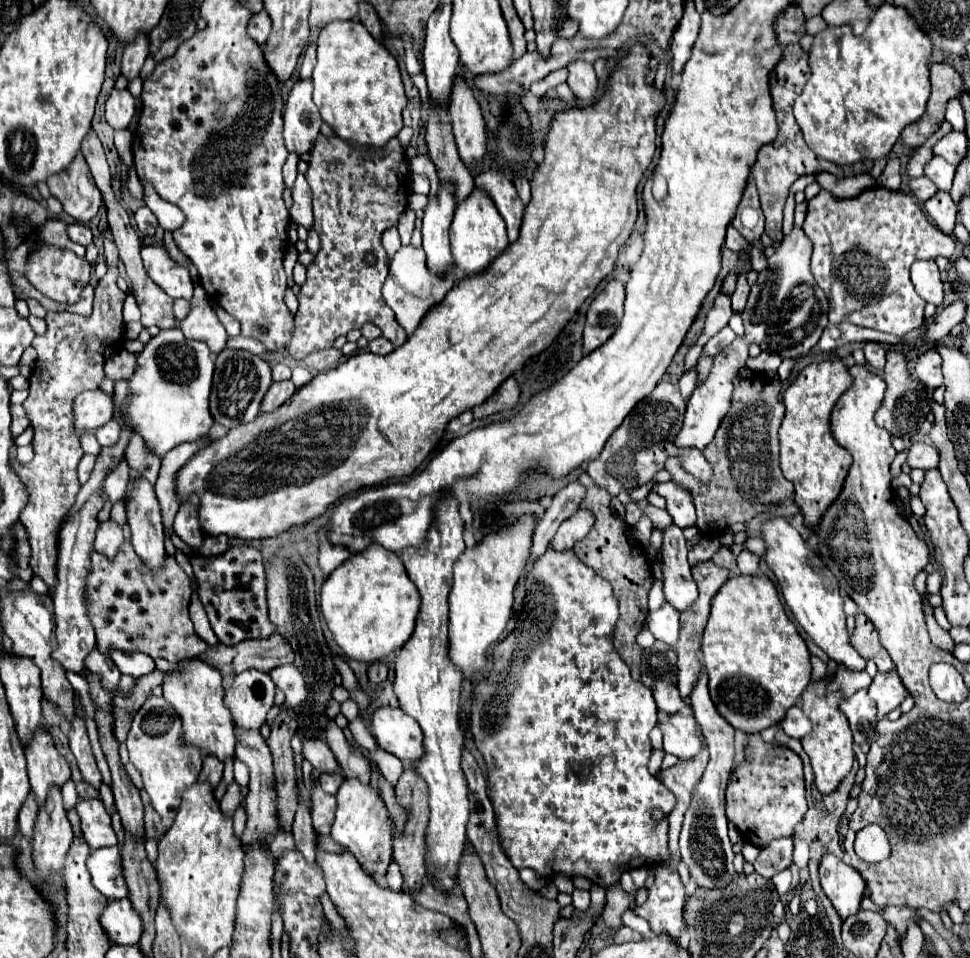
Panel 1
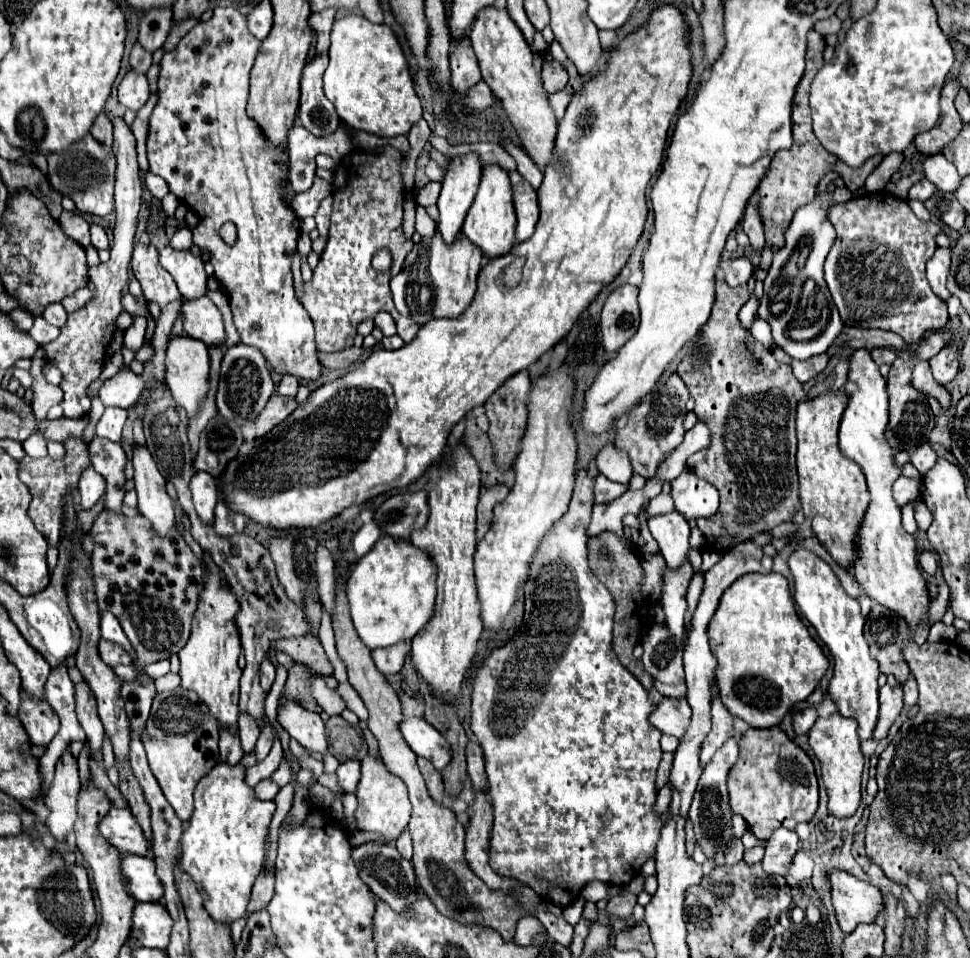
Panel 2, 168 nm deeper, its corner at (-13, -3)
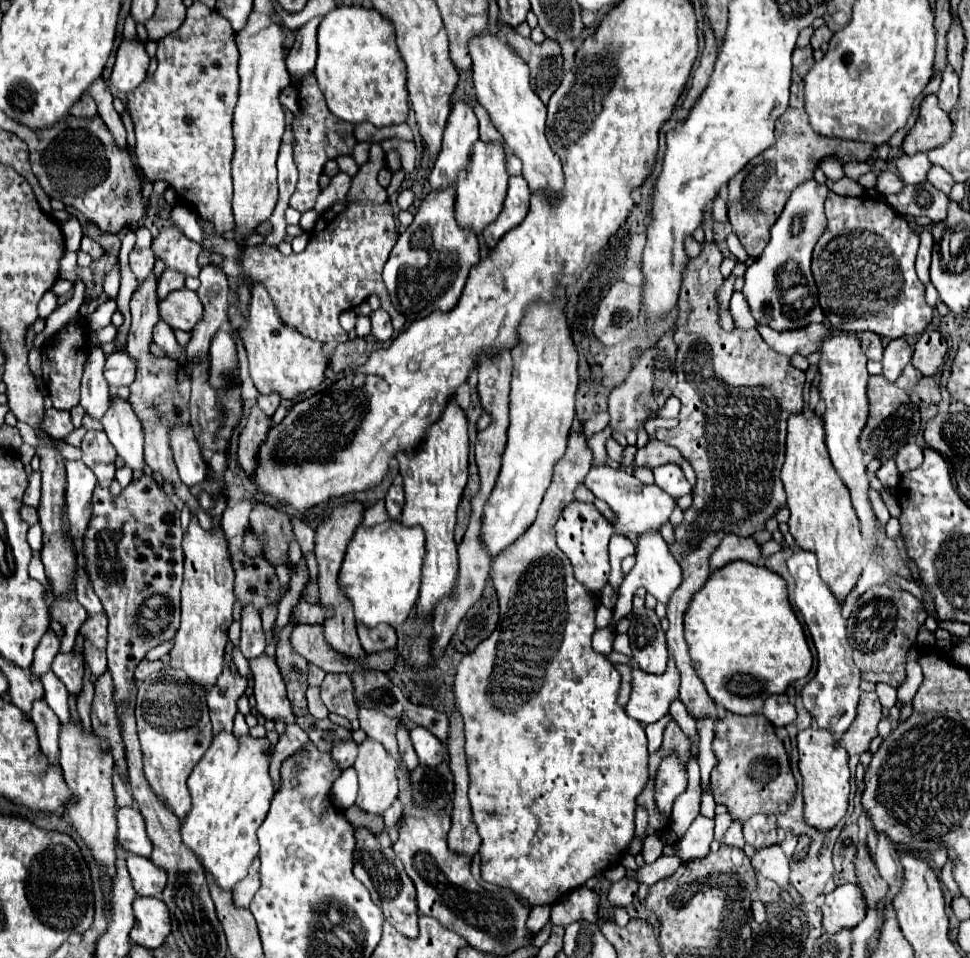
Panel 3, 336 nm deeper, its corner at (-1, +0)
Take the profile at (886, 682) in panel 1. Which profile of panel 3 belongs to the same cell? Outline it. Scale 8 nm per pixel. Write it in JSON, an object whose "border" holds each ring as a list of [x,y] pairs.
{"border":[[[876,691],[872,693],[862,693],[860,703],[858,703],[858,715],[846,735],[838,741],[840,747],[848,751],[848,755],[860,755],[868,749],[870,741],[878,735],[876,725],[882,719],[882,705],[878,701]]]}

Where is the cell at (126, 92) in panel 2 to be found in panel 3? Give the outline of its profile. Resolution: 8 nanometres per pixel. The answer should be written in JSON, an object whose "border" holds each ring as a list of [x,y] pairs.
{"border":[[[122,43],[116,53],[116,63],[110,73],[110,85],[120,93],[136,89],[148,71],[148,55],[142,43]]]}

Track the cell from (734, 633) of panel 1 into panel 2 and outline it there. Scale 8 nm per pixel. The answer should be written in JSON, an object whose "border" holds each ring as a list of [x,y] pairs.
{"border":[[[754,572],[738,578],[738,582],[734,582],[734,586],[730,586],[720,598],[720,606],[708,626],[708,638],[718,660],[714,678],[720,690],[720,700],[732,716],[742,718],[752,728],[780,724],[794,704],[806,700],[814,692],[822,672],[826,674],[828,670],[828,660],[822,654],[822,648],[796,614],[788,580],[776,572]]]}

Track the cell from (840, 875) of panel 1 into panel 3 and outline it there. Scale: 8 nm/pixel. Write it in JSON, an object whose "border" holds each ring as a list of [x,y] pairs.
{"border":[[[844,883],[832,893],[822,895],[822,925],[826,933],[836,933],[844,927],[856,927],[866,915],[866,901],[858,885]]]}

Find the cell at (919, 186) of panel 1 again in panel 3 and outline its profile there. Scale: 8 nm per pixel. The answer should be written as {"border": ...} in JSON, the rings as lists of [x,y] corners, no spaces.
{"border":[[[884,171],[884,173],[878,175],[876,189],[878,189],[884,197],[902,191],[902,187],[906,187],[906,183],[902,183],[902,179],[900,179],[896,173],[892,173],[892,171]]]}

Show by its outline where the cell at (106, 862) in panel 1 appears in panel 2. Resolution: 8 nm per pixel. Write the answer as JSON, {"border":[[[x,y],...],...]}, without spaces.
{"border":[[[124,854],[122,856],[122,874],[128,892],[138,902],[158,902],[164,896],[164,886],[156,876],[154,858]]]}

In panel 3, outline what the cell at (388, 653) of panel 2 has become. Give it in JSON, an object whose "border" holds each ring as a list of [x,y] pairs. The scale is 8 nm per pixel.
{"border":[[[358,623],[356,627],[358,627],[360,643],[362,643],[366,653],[378,653],[378,651],[386,651],[386,649],[396,649],[398,637],[396,637],[396,631],[390,625],[378,625],[374,629],[368,629],[362,623]]]}

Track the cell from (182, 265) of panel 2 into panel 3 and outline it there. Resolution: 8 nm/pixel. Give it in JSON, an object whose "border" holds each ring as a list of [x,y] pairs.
{"border":[[[164,227],[160,235],[152,241],[152,251],[156,259],[166,263],[166,269],[178,271],[186,277],[198,277],[200,267],[196,263],[202,247],[186,239],[176,227]]]}

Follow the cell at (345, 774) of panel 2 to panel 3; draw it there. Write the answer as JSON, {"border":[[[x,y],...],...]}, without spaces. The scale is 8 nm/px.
{"border":[[[336,741],[332,749],[332,759],[336,767],[340,771],[346,771],[348,767],[352,767],[356,759],[356,751],[358,751],[358,745],[354,741]]]}

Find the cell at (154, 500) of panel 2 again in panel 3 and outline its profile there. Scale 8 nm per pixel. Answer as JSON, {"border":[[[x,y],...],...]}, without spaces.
{"border":[[[114,399],[102,419],[102,425],[118,457],[122,457],[130,469],[144,469],[142,425],[130,409],[130,403]]]}

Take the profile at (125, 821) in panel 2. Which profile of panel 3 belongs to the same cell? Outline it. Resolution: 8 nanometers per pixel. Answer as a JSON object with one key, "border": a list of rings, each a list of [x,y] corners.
{"border":[[[120,807],[116,811],[116,821],[118,821],[118,845],[122,845],[124,851],[150,857],[152,847],[140,811],[132,807]]]}

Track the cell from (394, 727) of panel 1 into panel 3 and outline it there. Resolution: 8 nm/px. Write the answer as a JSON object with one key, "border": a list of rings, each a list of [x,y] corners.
{"border":[[[412,727],[410,729],[410,739],[412,739],[414,749],[418,753],[420,765],[436,767],[444,759],[444,745],[428,729]]]}

